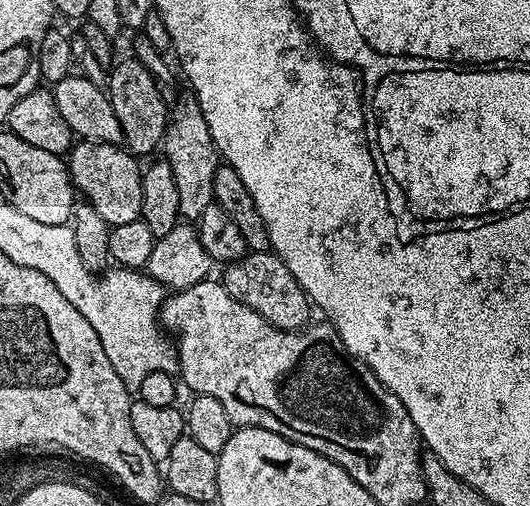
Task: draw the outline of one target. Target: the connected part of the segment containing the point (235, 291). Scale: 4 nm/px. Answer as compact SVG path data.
M273 252L264 254L247 253L239 262L229 263L220 275L222 287L227 290L240 304L252 308L268 324L281 330L301 330L311 321L312 303L300 288L296 276L288 272L281 258Z

